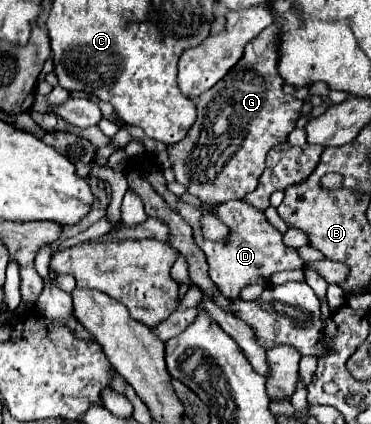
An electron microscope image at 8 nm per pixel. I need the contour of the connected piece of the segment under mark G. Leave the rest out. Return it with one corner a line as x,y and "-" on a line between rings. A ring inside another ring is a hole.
274,24
262,30
252,42
248,42
240,62
216,86
212,86
198,98
198,118
190,128
190,134
182,142
168,146
168,154
176,172
176,182
184,184
190,194
198,196
204,202
206,210
212,210
226,200
242,200
248,192
256,190
258,178
264,172
264,160
268,150
286,142
288,134
296,126
296,120
300,118
304,102
282,92
284,80
276,70
278,64
276,44
278,26

